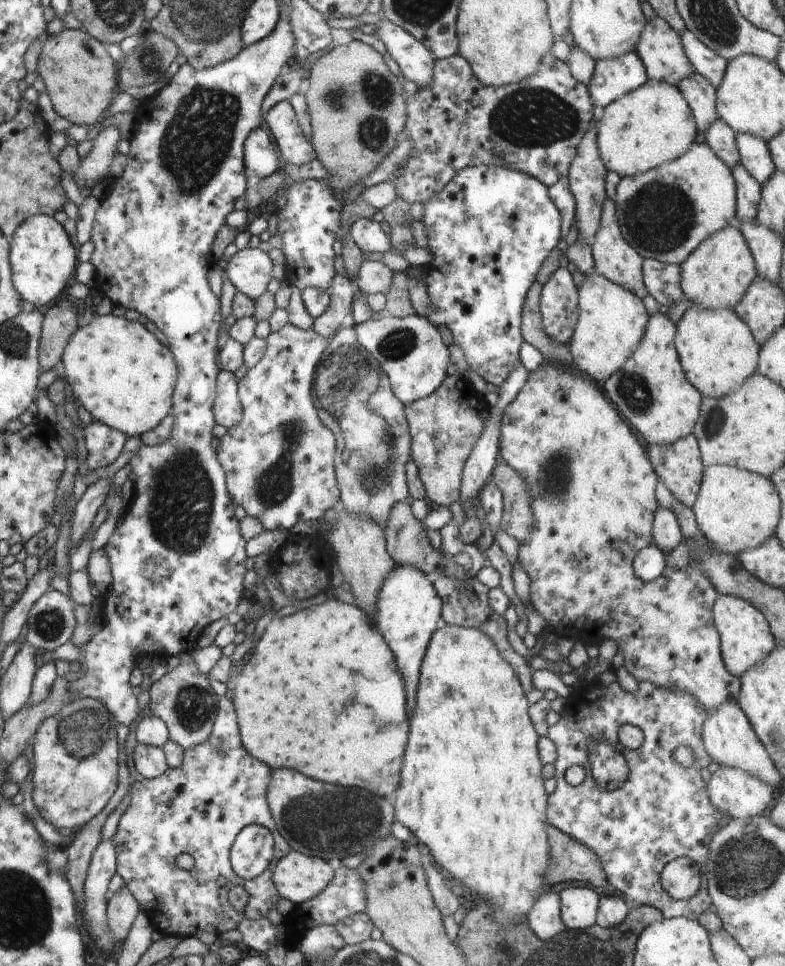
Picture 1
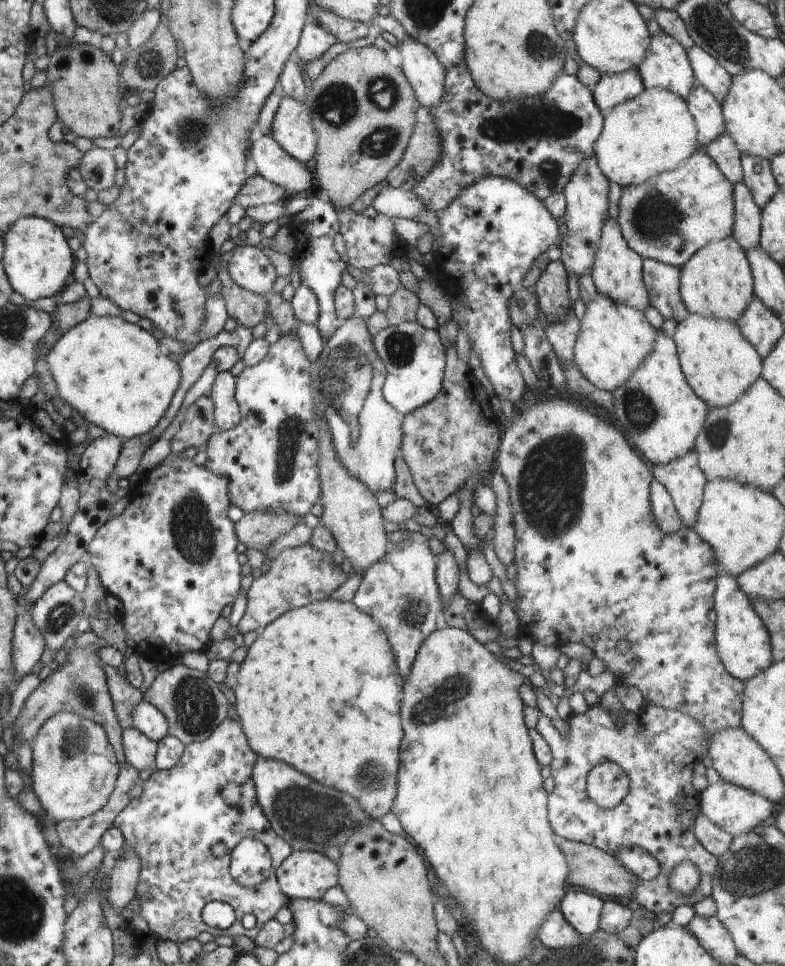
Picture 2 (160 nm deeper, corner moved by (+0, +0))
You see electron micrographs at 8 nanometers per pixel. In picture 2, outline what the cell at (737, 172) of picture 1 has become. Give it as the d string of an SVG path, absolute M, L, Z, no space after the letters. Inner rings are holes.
M743 181L733 185L734 223L732 236L744 248L756 248L760 242L761 209Z

